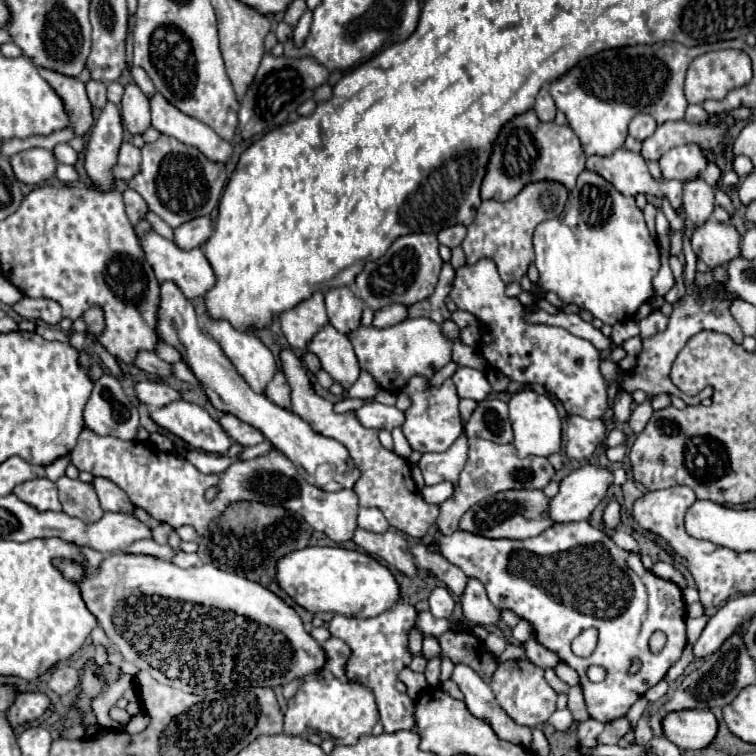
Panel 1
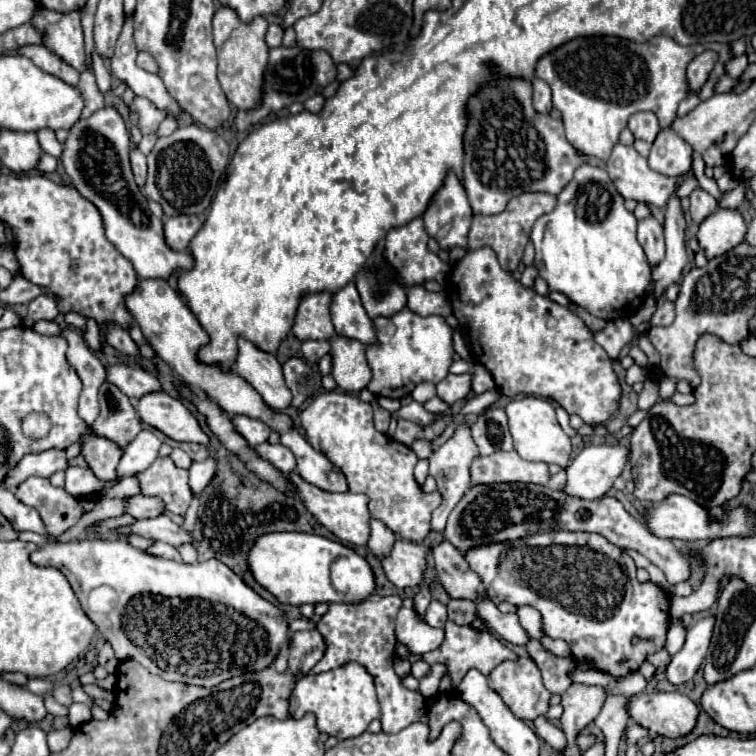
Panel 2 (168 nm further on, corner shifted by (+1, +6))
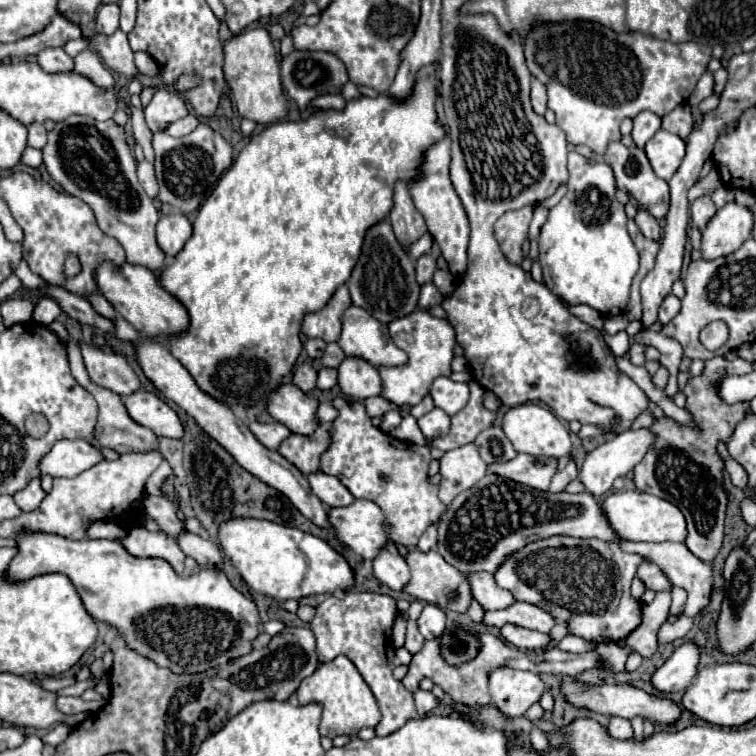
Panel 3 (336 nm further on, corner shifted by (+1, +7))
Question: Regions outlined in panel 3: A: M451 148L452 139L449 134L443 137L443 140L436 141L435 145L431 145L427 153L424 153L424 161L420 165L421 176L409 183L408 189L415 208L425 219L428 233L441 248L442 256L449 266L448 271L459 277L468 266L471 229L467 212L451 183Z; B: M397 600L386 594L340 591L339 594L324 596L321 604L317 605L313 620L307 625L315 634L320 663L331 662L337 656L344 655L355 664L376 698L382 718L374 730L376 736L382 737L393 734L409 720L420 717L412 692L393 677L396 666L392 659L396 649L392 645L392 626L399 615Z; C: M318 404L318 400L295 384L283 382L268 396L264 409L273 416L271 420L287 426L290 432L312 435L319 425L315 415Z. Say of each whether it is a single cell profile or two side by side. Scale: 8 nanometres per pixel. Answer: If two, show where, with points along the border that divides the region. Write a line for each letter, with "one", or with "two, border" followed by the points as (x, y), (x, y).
A: one
B: one
C: one

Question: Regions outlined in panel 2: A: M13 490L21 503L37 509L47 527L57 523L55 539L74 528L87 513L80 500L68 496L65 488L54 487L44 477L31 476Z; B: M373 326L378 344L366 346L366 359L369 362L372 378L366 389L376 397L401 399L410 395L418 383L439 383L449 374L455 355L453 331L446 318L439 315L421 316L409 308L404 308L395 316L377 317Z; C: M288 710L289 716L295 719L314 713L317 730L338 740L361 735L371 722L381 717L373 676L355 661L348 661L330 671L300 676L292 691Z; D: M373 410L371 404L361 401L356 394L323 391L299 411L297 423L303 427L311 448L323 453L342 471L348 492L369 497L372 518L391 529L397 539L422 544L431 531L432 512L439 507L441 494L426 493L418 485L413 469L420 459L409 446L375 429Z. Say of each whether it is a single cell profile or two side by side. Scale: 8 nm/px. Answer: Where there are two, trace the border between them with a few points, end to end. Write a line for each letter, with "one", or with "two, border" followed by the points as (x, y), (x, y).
A: one
B: one
C: one
D: one

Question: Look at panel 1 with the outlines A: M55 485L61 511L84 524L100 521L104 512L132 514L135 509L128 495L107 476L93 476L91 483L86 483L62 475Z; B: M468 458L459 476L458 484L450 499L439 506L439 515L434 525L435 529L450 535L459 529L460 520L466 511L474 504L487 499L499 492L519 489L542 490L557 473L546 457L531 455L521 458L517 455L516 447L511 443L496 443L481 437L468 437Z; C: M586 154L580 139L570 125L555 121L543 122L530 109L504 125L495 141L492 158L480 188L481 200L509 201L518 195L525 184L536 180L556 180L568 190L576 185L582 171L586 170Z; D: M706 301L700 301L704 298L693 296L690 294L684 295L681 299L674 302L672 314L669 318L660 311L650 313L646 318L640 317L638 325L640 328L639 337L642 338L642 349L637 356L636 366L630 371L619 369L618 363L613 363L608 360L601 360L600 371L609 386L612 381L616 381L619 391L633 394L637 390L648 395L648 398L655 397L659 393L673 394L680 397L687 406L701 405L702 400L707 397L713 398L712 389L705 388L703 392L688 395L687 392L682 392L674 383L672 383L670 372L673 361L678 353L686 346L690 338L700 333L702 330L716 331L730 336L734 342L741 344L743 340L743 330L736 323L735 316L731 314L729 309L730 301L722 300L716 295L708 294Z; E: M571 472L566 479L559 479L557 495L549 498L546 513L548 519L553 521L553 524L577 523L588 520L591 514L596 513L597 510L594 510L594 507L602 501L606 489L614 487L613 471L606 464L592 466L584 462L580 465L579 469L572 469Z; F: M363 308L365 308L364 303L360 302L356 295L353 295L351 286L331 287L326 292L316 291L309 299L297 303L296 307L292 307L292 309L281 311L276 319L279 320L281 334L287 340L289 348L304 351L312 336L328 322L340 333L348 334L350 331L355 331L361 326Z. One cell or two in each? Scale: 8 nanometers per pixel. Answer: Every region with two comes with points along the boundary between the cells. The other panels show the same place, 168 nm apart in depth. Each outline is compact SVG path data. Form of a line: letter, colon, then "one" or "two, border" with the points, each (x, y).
A: two, border (91, 483), (98, 497), (99, 504), (105, 511)
B: one
C: one
D: two, border (669, 318), (663, 330), (642, 339)
E: one
F: two, border (323, 292), (326, 315), (329, 321)

